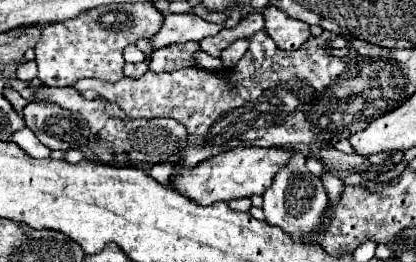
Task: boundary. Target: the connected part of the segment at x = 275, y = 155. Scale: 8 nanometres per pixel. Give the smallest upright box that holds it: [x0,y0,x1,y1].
[170,148,290,206]

